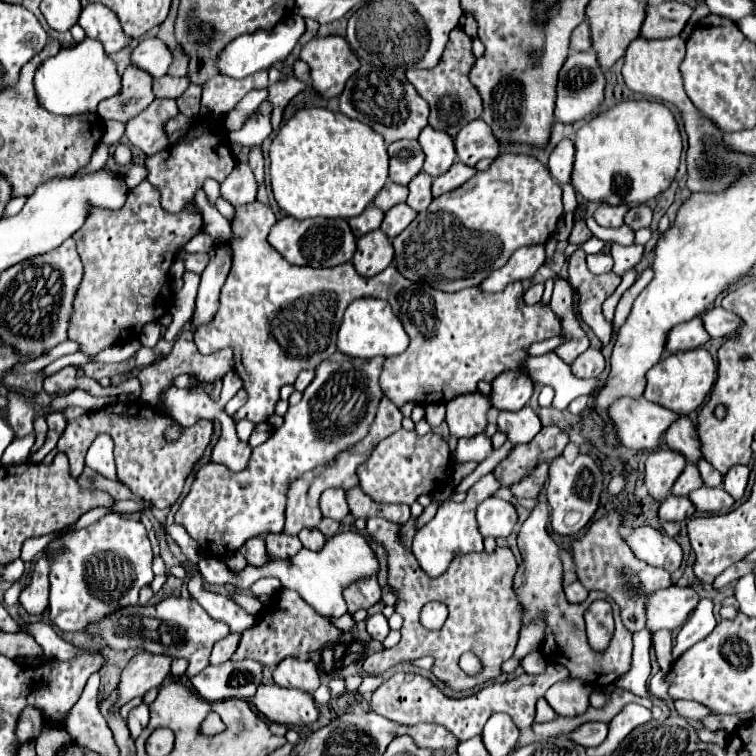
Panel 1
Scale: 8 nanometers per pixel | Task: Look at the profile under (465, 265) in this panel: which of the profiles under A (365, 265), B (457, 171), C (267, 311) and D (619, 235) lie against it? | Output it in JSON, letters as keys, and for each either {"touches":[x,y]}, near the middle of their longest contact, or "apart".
{"A":{"touches":[393,250]},"B":{"touches":[455,188]},"C":{"touches":[428,284]},"D":"apart"}

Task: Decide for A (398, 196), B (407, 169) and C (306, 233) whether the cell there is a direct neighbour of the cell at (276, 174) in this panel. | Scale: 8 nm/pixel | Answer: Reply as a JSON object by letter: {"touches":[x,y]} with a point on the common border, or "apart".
{"A":{"touches":[379,191]},"B":{"touches":[388,161]},"C":{"touches":[316,217]}}

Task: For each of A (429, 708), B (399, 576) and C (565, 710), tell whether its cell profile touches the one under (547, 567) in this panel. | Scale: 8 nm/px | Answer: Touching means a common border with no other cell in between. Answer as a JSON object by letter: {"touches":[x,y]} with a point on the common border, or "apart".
{"A":{"touches":[562,666]},"B":{"touches":[516,597]},"C":{"touches":[581,680]}}

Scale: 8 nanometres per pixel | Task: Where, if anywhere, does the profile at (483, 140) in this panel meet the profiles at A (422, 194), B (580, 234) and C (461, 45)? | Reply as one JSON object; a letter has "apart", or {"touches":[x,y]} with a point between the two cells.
{"A":"apart","B":"apart","C":{"touches":[465,125]}}

